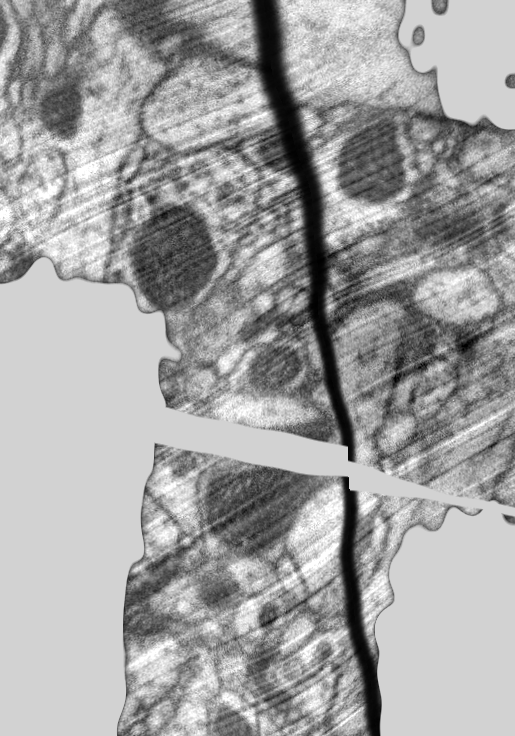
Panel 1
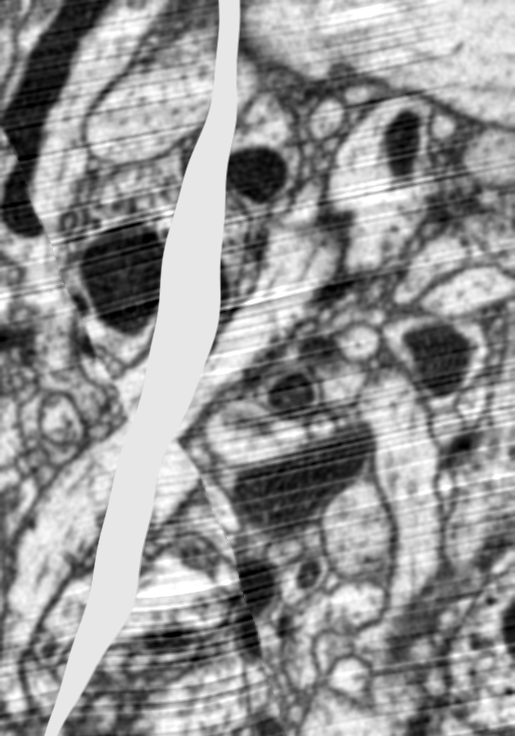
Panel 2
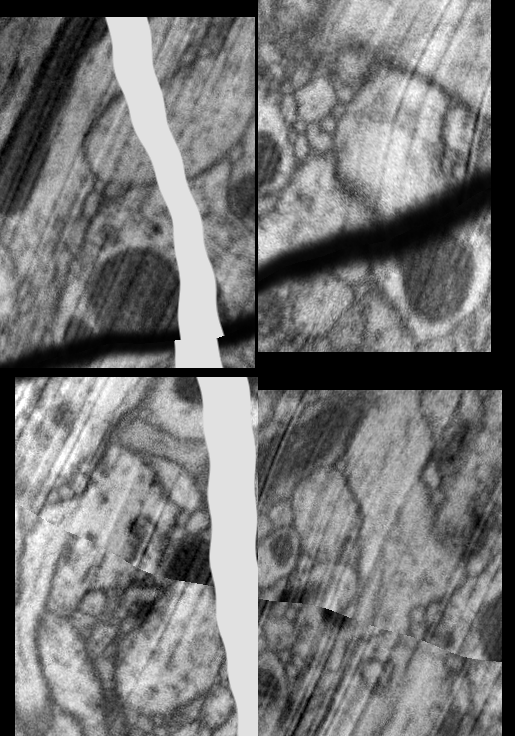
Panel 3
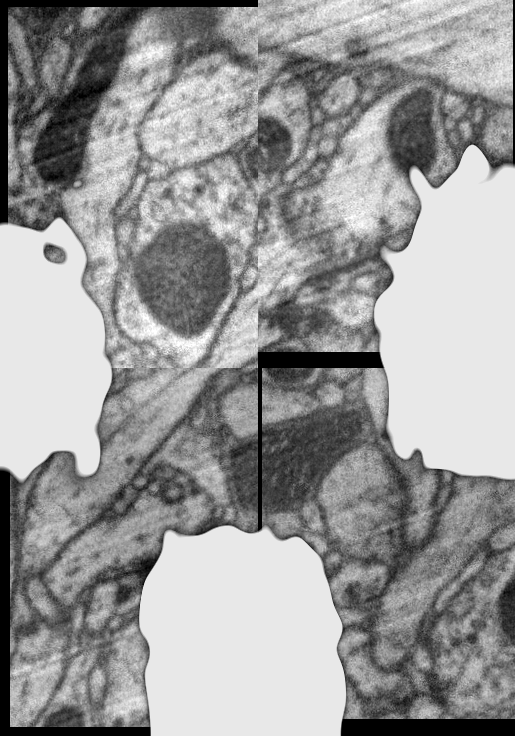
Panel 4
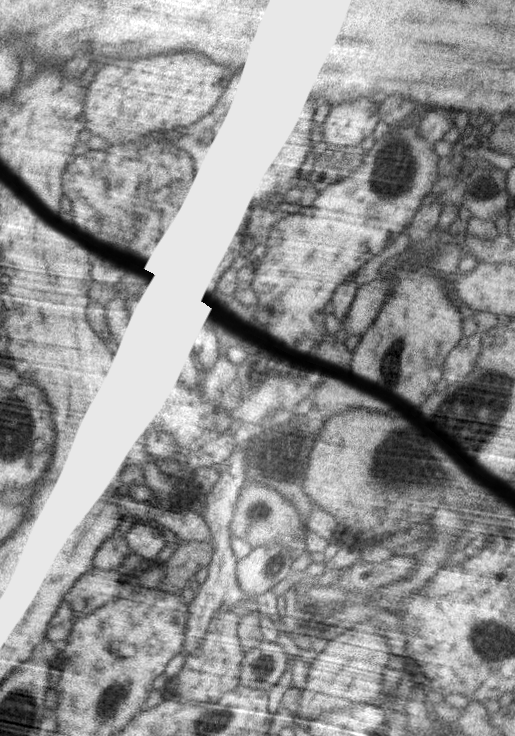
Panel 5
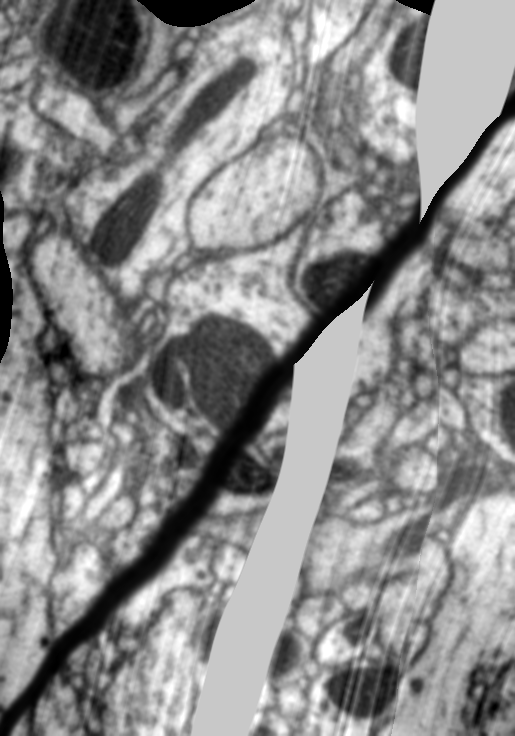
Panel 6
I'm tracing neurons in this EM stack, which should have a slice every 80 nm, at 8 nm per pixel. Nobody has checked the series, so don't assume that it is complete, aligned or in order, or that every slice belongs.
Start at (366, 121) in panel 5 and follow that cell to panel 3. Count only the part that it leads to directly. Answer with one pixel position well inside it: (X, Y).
(314, 103)

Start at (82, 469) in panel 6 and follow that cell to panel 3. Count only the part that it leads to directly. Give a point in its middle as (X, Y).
(26, 166)

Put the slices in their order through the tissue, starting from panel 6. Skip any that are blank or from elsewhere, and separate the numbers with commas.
6, 3, 2, 4, 1, 5

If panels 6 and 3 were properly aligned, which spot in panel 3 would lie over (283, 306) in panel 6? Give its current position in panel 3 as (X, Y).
(216, 229)

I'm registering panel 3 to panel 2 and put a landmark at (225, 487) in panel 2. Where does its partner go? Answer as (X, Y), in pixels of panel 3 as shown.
(173, 457)

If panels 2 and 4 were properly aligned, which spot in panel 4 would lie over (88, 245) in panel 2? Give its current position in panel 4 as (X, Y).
(135, 242)

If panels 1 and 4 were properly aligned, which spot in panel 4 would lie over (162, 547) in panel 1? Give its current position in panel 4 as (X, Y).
(190, 517)

